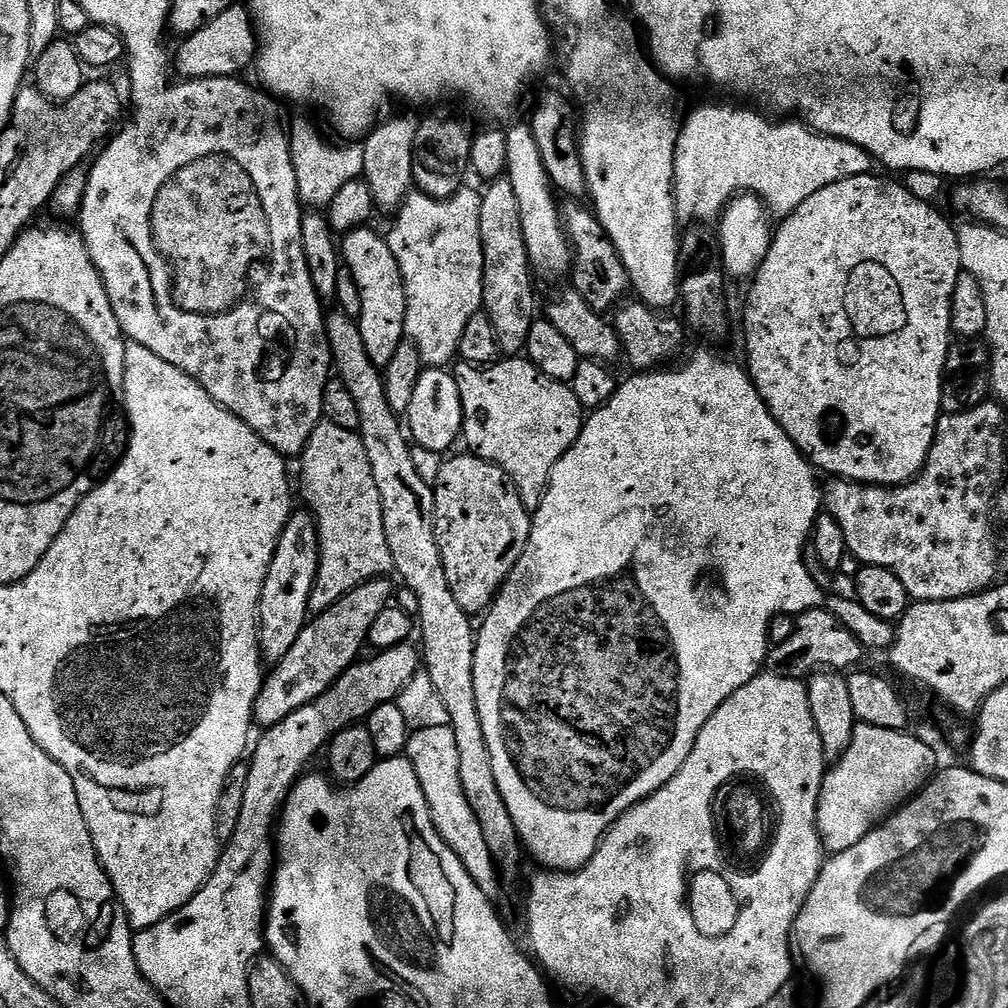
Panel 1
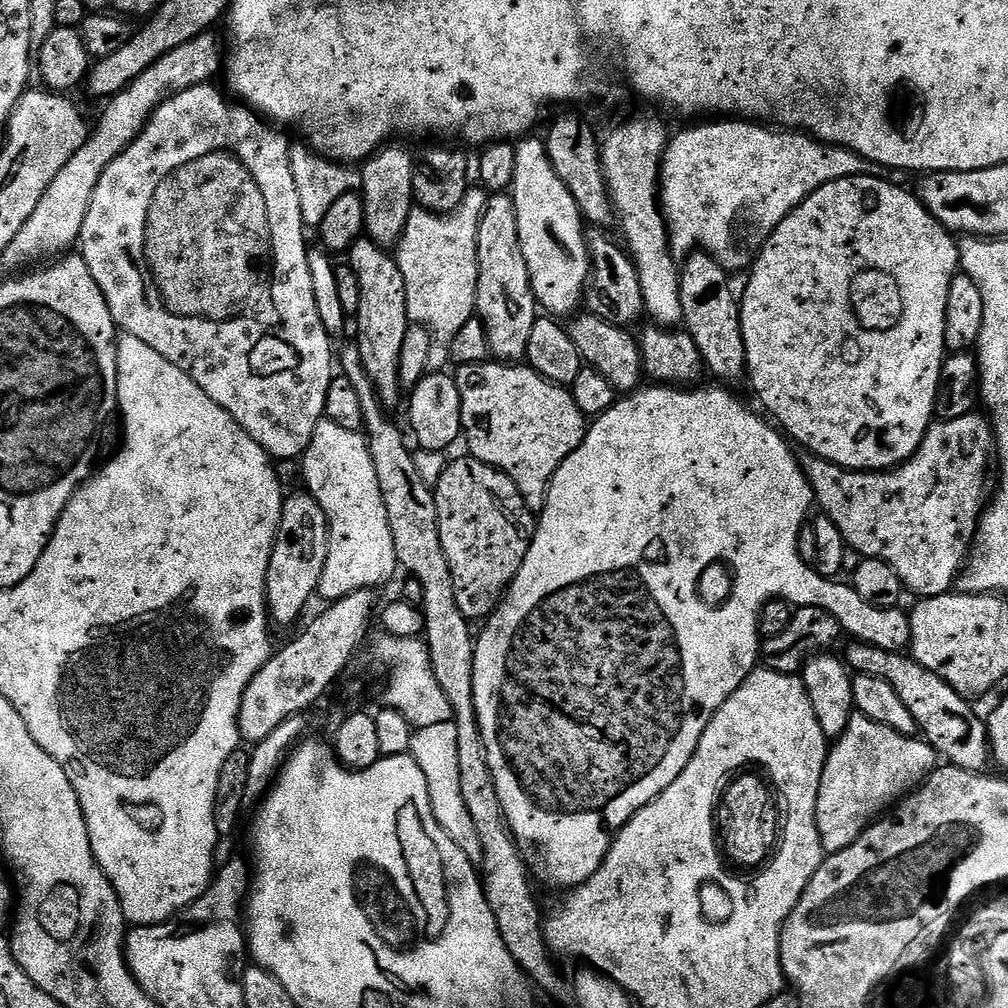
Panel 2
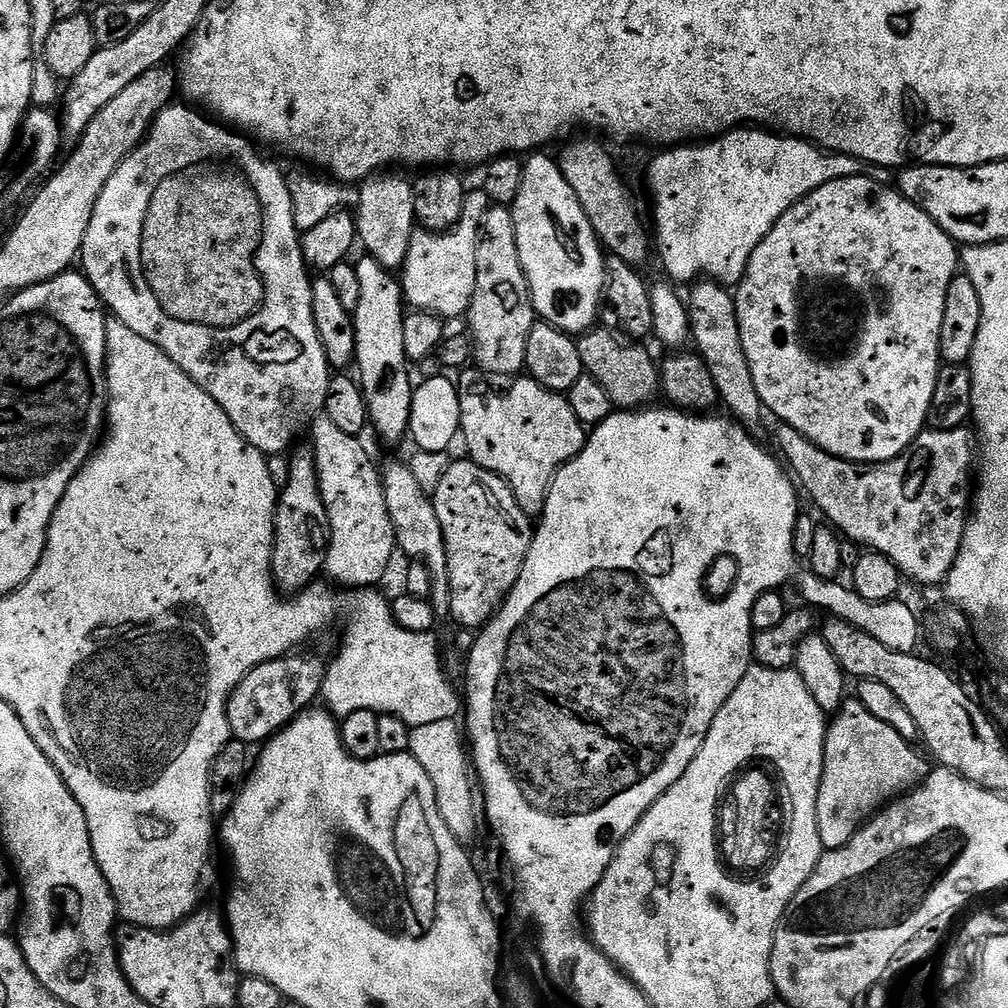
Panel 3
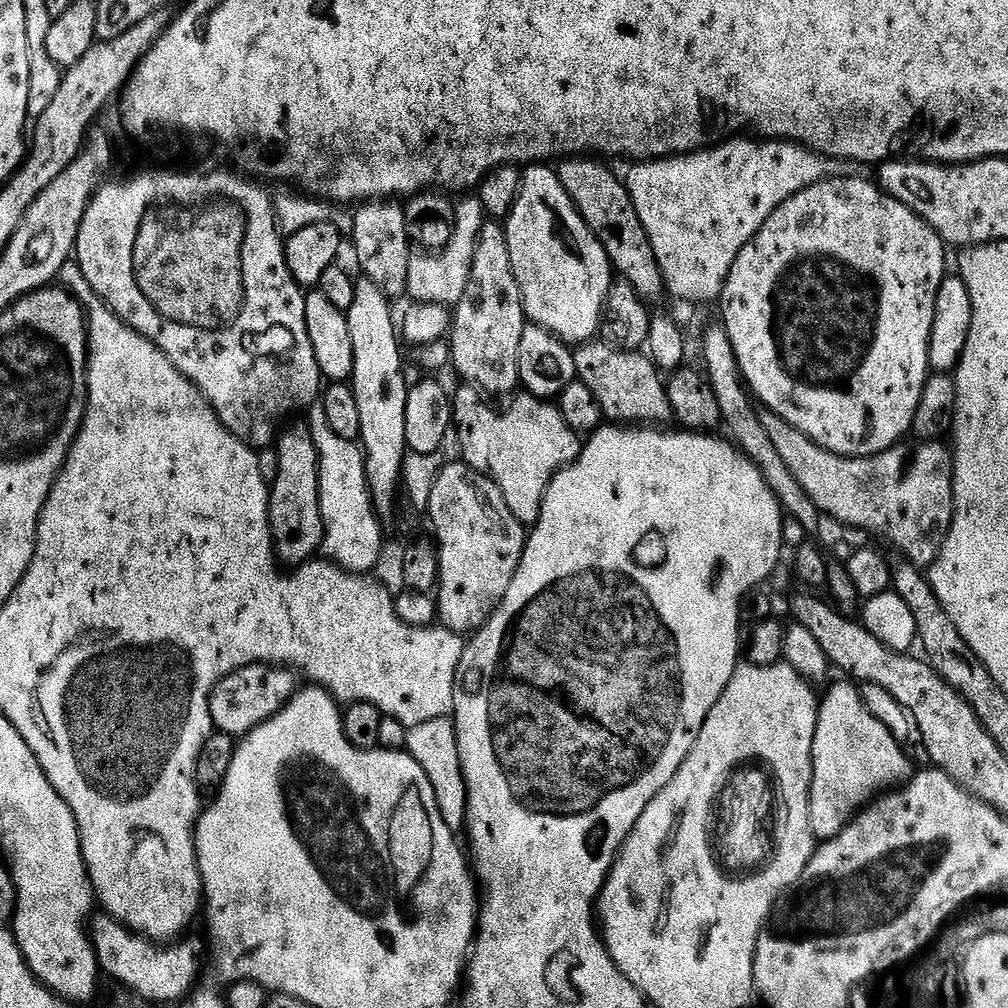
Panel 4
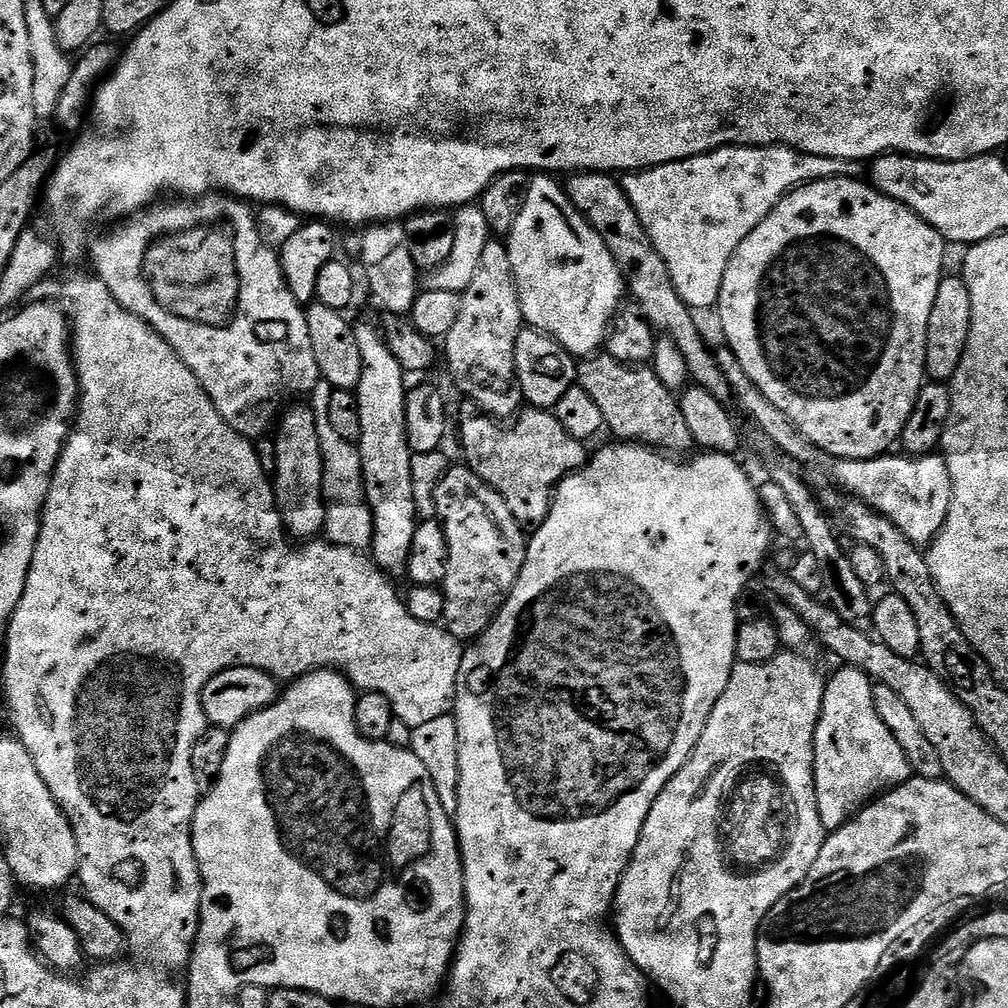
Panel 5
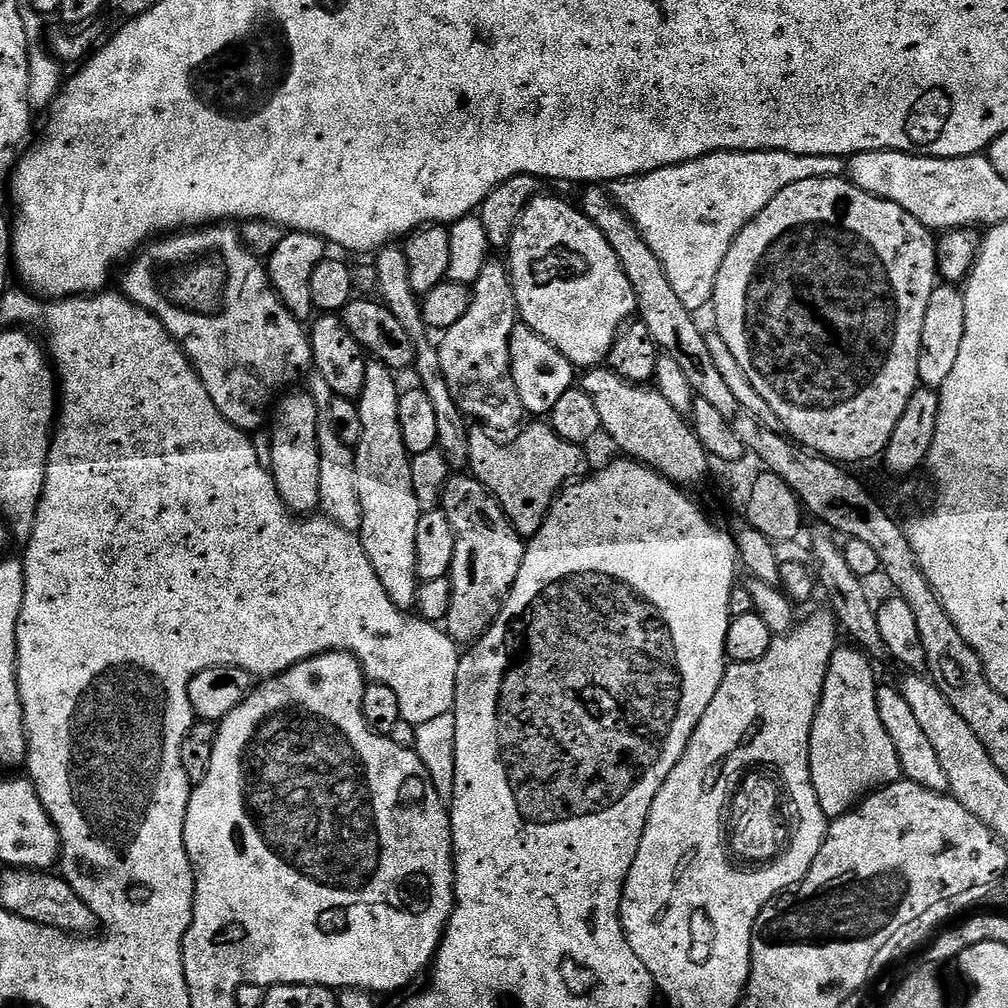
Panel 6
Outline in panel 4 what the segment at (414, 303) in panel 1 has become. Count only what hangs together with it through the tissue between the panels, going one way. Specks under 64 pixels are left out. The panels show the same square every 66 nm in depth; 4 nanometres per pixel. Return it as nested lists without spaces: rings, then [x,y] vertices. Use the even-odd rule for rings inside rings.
[[[479,199],[459,201],[456,209],[456,229],[450,242],[443,250],[433,251],[431,254],[413,255],[408,275],[407,295],[417,304],[434,302],[455,306],[462,298],[466,286],[470,282],[470,270],[474,262],[474,250],[480,237],[482,226],[486,223],[484,207]]]

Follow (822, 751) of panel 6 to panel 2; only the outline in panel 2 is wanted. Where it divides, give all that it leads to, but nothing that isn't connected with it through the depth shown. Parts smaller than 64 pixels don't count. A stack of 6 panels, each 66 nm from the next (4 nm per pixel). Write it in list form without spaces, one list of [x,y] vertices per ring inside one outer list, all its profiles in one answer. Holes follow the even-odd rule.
[[[853,714],[844,733],[829,747],[824,768],[820,770],[816,817],[818,834],[822,838],[825,853],[846,850],[846,846],[854,843],[869,824],[883,813],[880,812],[883,808],[891,809],[905,796],[915,792],[936,771],[937,767],[936,751],[931,746],[926,746],[923,739],[903,736],[890,726],[874,722],[866,715]]]

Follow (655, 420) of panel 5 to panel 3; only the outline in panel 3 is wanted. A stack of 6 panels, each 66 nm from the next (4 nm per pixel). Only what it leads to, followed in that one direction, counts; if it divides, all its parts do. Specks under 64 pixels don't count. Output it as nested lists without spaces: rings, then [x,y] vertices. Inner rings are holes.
[[[589,330],[576,340],[578,354],[582,358],[582,366],[585,373],[598,382],[610,394],[610,402],[620,410],[639,410],[651,405],[655,396],[660,392],[660,370],[657,361],[652,361],[652,356],[640,342],[625,342],[619,335],[613,334],[608,330]]]

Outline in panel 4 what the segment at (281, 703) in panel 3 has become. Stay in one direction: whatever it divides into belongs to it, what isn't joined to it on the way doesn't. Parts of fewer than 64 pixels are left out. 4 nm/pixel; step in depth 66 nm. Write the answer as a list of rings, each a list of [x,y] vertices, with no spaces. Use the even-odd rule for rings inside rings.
[[[251,664],[224,678],[212,691],[210,710],[216,732],[243,738],[289,704],[298,691],[297,673],[287,666]]]

